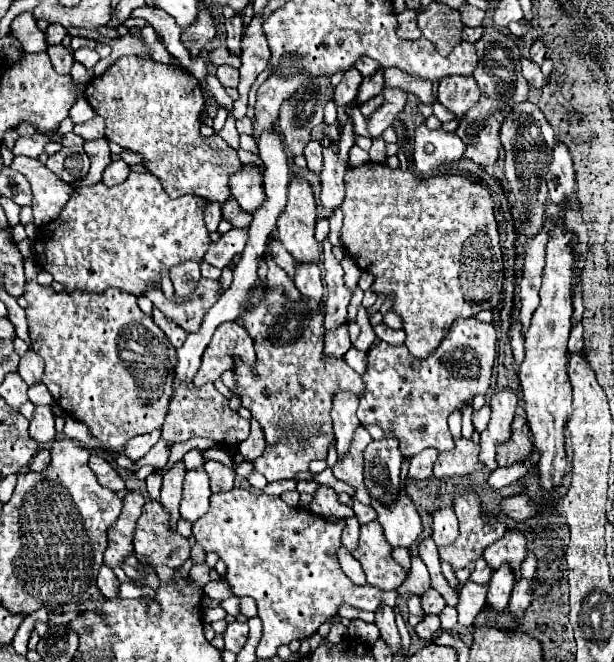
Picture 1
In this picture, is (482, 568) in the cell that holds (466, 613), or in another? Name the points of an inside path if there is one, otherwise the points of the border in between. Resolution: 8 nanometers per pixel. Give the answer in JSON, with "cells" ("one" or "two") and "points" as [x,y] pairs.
{"cells":"two","points":[[470,580],[474,581],[474,583],[481,583],[482,585],[487,585]]}

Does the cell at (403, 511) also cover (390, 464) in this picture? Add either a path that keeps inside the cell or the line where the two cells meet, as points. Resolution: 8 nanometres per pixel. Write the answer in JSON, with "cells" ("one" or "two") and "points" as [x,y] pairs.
{"cells":"two","points":[[371,498],[379,499],[382,503],[386,503],[387,506],[392,506],[395,503],[397,492],[400,492],[401,489],[401,464],[405,460]]}

